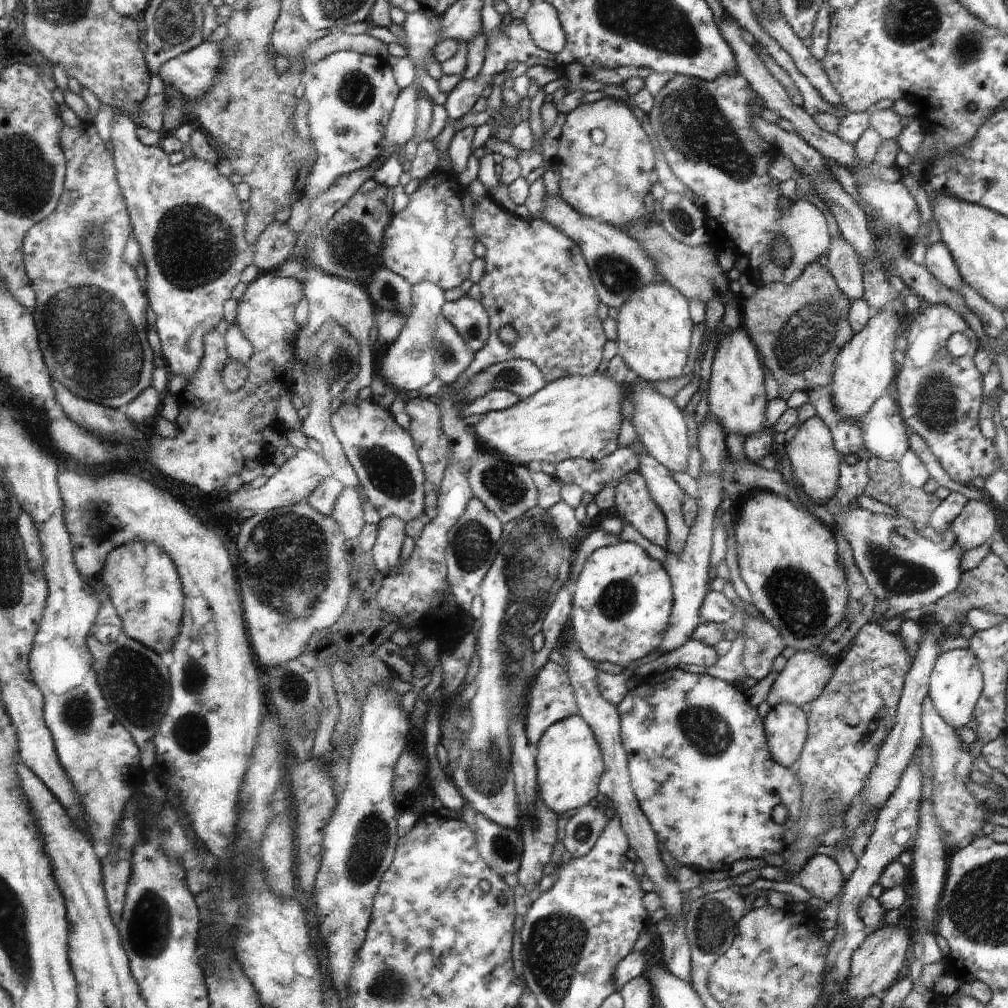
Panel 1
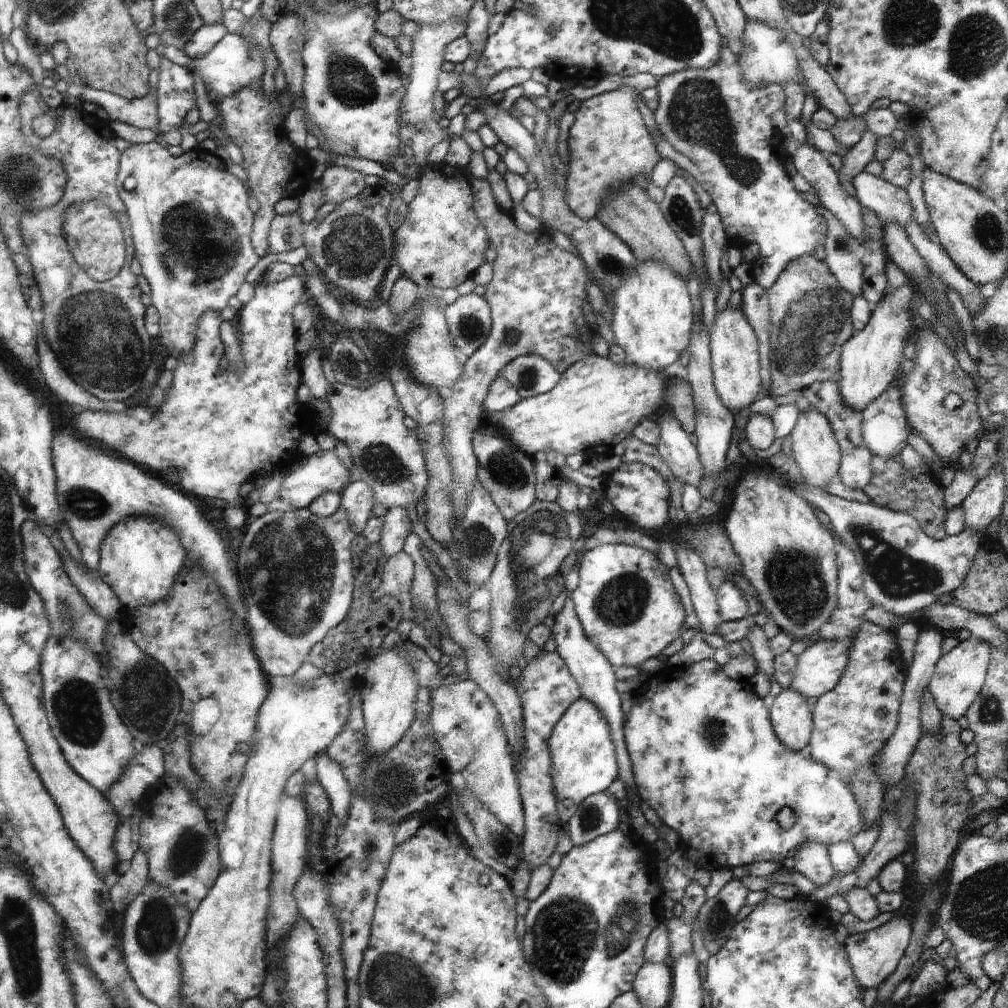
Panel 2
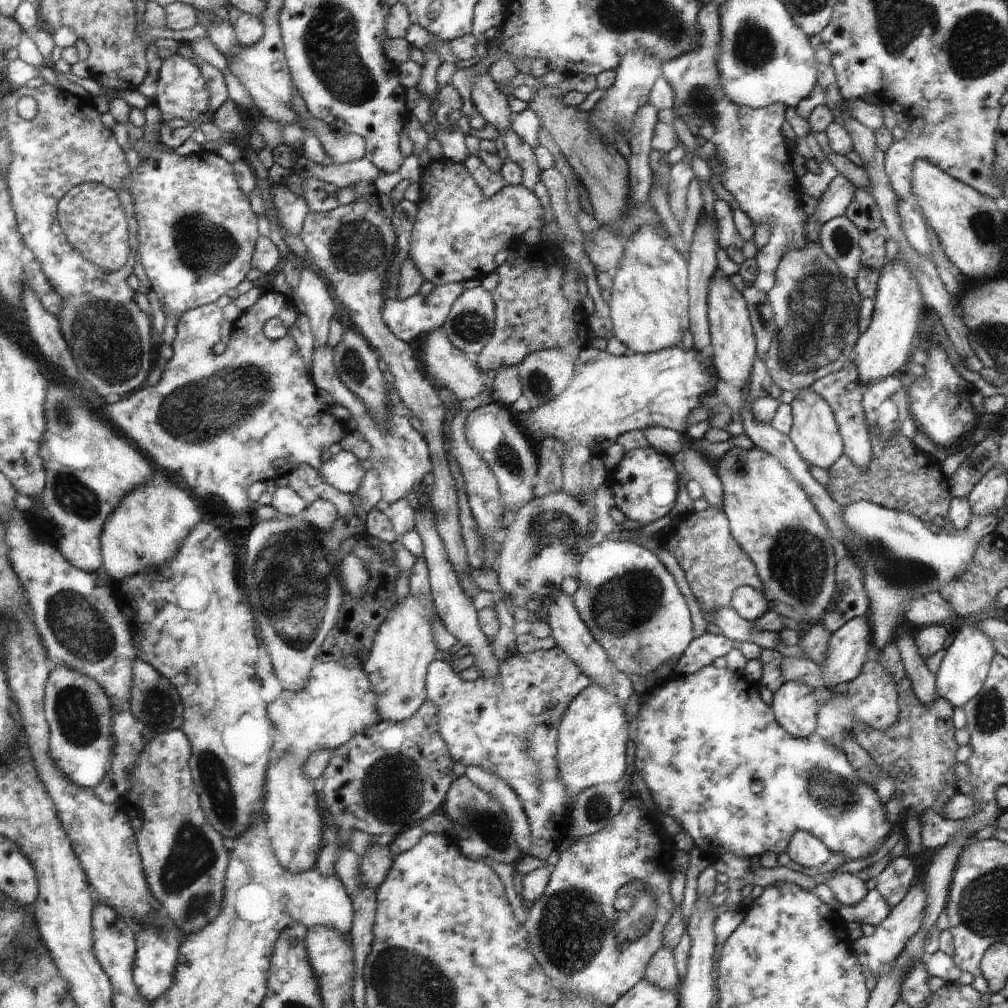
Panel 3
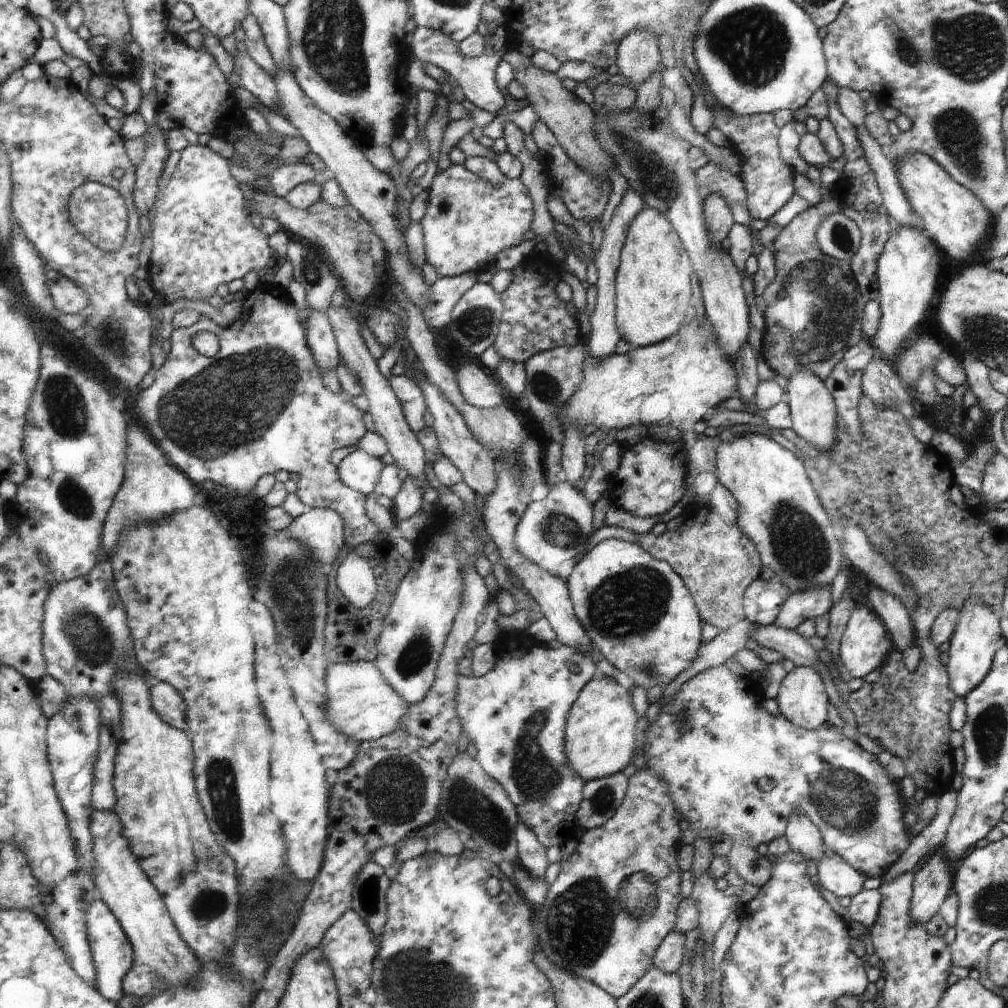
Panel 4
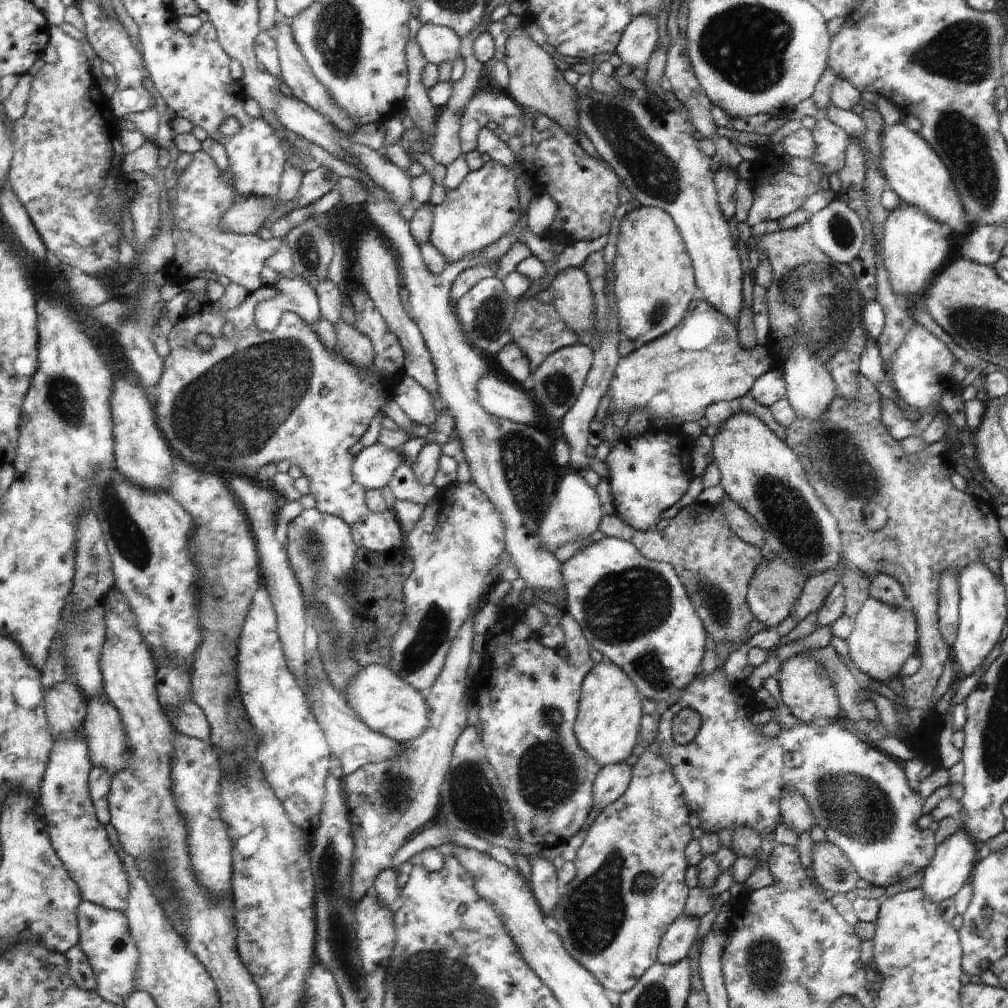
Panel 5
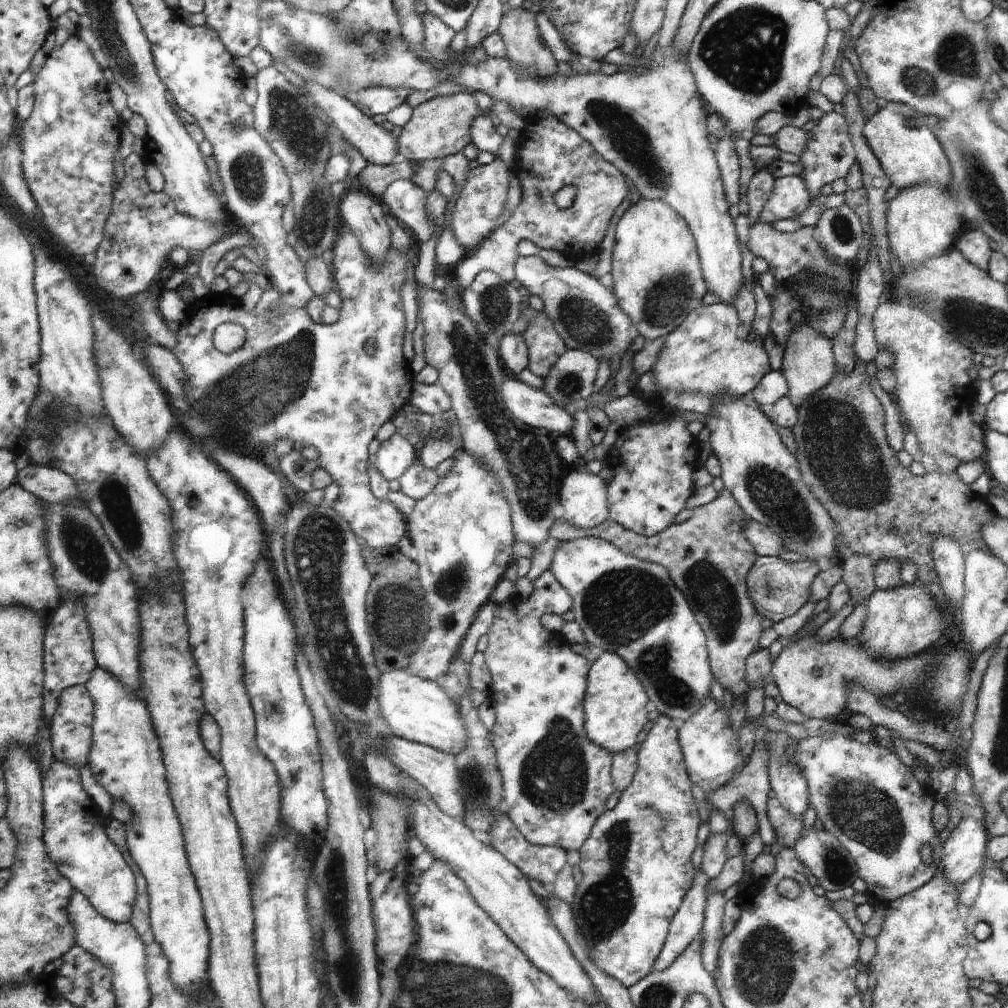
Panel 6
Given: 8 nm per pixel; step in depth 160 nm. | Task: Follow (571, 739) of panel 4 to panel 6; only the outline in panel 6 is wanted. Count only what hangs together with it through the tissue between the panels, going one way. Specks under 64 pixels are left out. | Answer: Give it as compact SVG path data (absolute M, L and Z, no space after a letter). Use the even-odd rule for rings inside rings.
M603 652L592 661L585 698L585 731L588 738L612 754L632 749L638 734L648 722L648 697L645 686L619 654Z

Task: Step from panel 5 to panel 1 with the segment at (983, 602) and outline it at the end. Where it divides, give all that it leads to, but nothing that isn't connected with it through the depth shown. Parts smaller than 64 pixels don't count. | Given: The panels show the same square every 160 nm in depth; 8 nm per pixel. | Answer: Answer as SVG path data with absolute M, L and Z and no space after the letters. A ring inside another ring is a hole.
M970 648L946 651L937 658L929 676L929 696L936 712L952 728L960 730L973 718L972 711L983 691L983 674L976 653Z

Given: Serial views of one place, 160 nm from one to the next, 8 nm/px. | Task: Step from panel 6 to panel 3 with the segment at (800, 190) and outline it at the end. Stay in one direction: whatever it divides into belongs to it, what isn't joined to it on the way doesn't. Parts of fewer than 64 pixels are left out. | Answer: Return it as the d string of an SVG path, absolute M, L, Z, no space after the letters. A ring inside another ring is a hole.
M709 2L702 5L696 19L698 31L697 45L692 47L687 53L679 54L671 59L666 59L661 67L664 78L672 83L675 90L675 104L680 104L680 114L686 119L692 134L698 138L703 136L706 141L714 144L716 153L714 156L722 161L724 172L721 174L722 186L736 198L744 214L750 218L754 227L760 224L768 224L771 234L768 243L757 252L755 256L758 265L758 275L752 283L756 288L767 293L774 288L778 268L783 256L794 247L802 248L807 240L803 231L803 224L807 221L807 214L802 212L798 206L798 196L796 196L796 174L792 170L788 150L782 142L780 136L780 126L784 122L784 105L770 105L753 109L750 107L737 105L728 98L724 92L723 83L719 77L719 70L716 66L716 59L721 51L722 27L719 18L719 5Z

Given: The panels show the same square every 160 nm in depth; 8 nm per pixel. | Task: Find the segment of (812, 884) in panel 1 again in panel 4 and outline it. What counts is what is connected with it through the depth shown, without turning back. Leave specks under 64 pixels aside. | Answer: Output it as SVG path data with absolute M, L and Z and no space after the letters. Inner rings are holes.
M796 813L792 816L784 837L791 851L802 854L816 863L827 854L821 833L804 814Z

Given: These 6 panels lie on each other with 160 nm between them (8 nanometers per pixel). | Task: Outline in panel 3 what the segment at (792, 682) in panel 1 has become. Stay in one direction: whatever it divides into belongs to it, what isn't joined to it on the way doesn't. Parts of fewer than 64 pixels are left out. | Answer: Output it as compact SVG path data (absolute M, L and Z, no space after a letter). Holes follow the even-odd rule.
M867 616L854 617L831 634L825 659L818 665L823 672L826 688L834 688L840 682L852 682L862 670L869 650L874 646L872 624Z

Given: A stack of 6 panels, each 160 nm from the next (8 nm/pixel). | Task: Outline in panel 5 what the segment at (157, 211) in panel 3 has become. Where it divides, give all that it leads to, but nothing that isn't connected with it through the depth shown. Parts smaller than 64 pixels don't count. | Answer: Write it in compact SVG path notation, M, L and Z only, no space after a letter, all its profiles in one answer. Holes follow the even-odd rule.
M203 150L193 153L194 159L182 172L178 173L177 215L174 224L175 254L162 269L167 270L169 282L181 284L186 278L200 271L215 272L217 276L226 275L232 283L242 285L251 293L262 285L260 272L271 257L281 247L276 237L263 240L258 235L239 235L222 231L219 222L227 210L234 205L237 194L230 181L221 178L221 169Z

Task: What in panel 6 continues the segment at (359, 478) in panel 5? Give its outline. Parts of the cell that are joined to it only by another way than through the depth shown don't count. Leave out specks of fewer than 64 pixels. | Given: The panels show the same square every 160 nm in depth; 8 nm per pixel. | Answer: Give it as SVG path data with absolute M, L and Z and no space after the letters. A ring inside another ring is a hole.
M396 433L375 446L375 463L386 480L398 479L418 460L418 451L404 436Z

